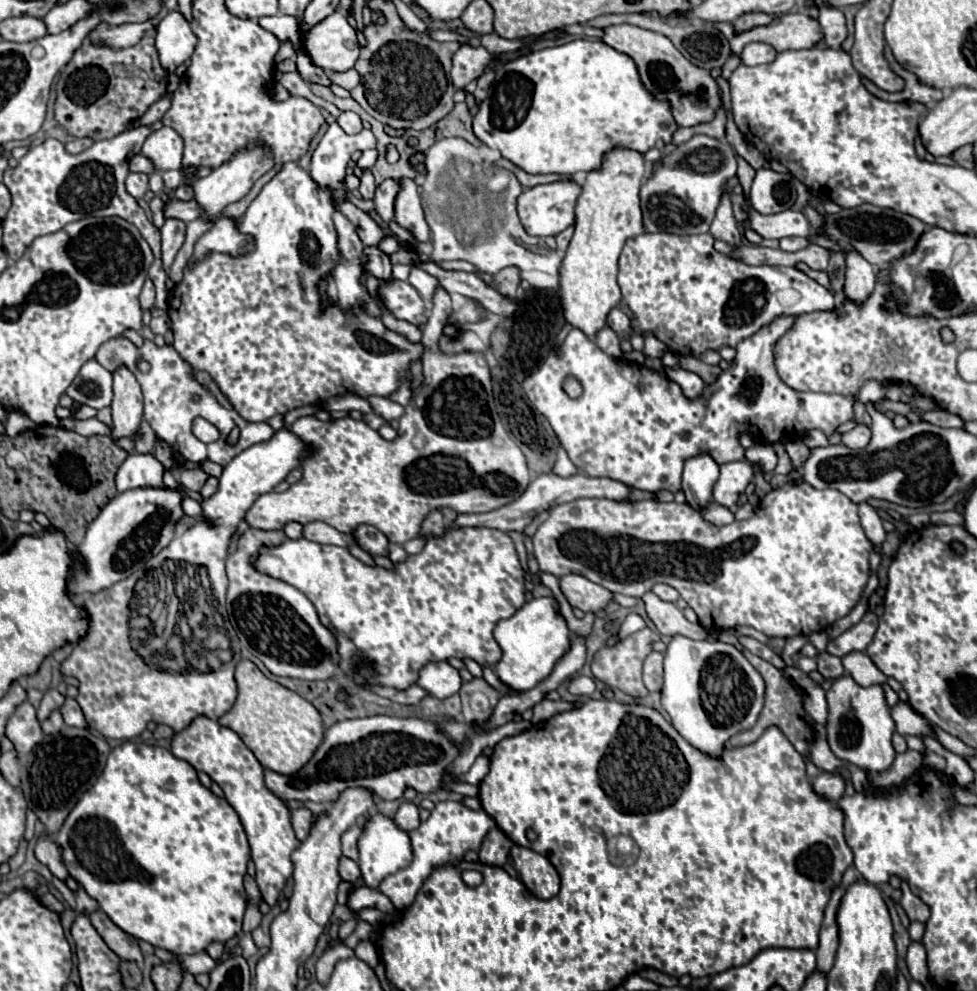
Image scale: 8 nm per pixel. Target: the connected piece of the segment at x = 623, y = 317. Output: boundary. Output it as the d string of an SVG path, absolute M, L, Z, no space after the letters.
M613 308L611 312L609 312L609 316L607 316L607 324L609 324L609 328L613 330L613 332L617 332L619 336L627 336L627 334L633 334L631 332L631 320L629 320L629 316L625 314L625 312L621 312L619 308Z

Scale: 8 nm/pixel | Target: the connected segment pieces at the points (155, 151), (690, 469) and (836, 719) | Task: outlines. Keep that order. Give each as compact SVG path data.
M163 126L161 130L153 132L141 150L143 156L153 160L155 168L159 172L165 170L181 170L181 158L183 158L183 138L171 128Z
M709 454L689 458L683 468L683 492L687 504L695 510L705 510L713 498L713 486L719 478L719 466Z
M849 674L837 678L827 690L829 720L827 720L827 740L835 756L847 760L863 770L889 770L895 762L895 748L891 736L895 732L895 722L889 714L889 706L883 696L883 688L869 686L861 688Z

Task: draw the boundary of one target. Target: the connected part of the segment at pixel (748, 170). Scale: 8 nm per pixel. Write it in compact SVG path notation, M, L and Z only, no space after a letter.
M739 158L739 168L737 168L737 178L743 186L743 196L749 200L749 188L751 188L751 182L753 182L753 176L755 176L755 170L743 160Z

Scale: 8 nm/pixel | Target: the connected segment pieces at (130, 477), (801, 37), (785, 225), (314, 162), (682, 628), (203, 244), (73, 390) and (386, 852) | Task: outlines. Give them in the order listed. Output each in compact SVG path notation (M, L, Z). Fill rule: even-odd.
M131 454L117 470L117 490L125 492L139 486L159 486L163 482L163 464L155 454Z
M805 12L775 16L771 24L745 32L735 32L733 24L715 24L715 28L719 28L727 36L731 44L731 54L739 54L749 42L765 42L771 44L777 52L785 52L789 48L813 48L823 38L819 22L809 18Z
M755 210L745 218L745 228L755 230L763 238L785 238L785 236L809 236L809 222L803 212L787 210L779 214L763 216Z
M331 124L323 138L319 140L317 148L313 150L311 164L309 164L309 176L317 182L329 188L329 192L337 198L345 198L345 168L351 156L359 150L365 150L367 146L375 146L375 136L371 130L363 130L359 134L345 134L339 124Z
M645 592L643 598L645 602L645 610L647 616L651 618L651 622L657 626L657 630L665 636L687 636L693 640L705 640L707 632L699 626L699 624L691 624L685 616L683 610L677 608L673 602L665 602L659 596L655 596L653 592Z
M223 218L223 222L215 222L215 226L197 240L193 260L199 260L209 252L227 252L237 256L251 250L251 246L253 246L251 238L237 232L235 220Z
M89 360L81 366L77 378L67 388L67 394L77 402L91 408L105 408L113 396L113 374L97 360Z
M375 814L363 836L359 838L359 868L361 868L361 878L363 878L363 884L367 888L379 888L381 880L397 870L401 870L403 866L407 866L411 862L411 844L409 844L409 836L399 830L393 820L385 818L383 814Z

